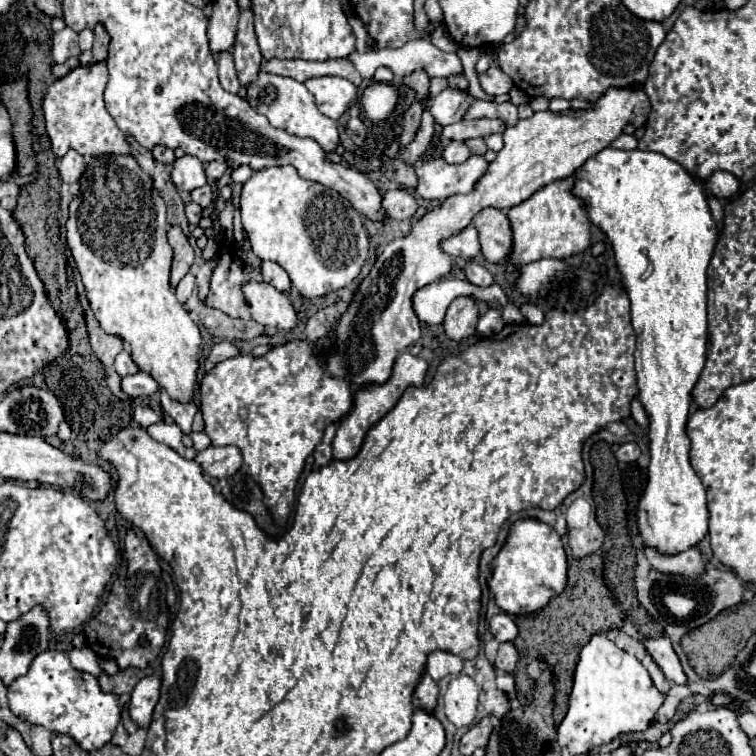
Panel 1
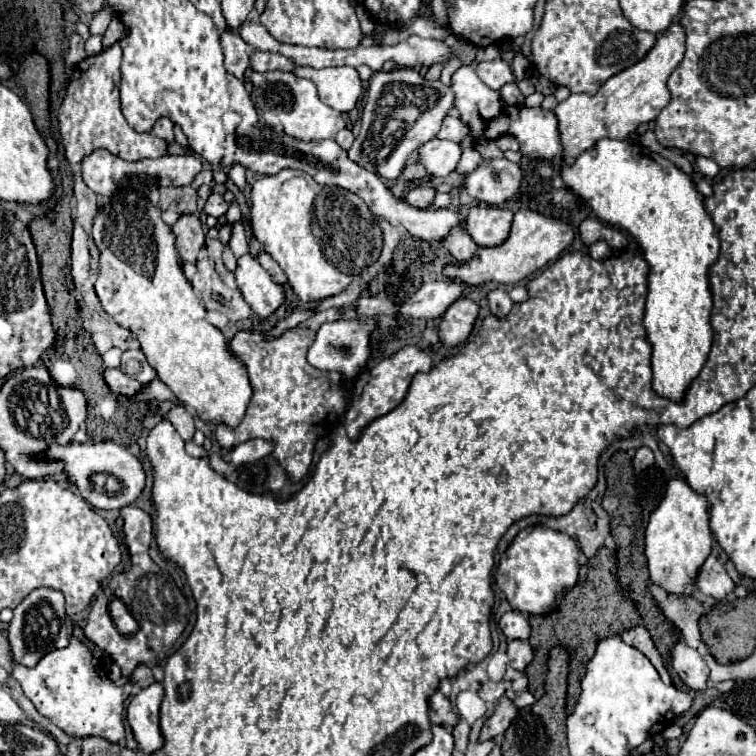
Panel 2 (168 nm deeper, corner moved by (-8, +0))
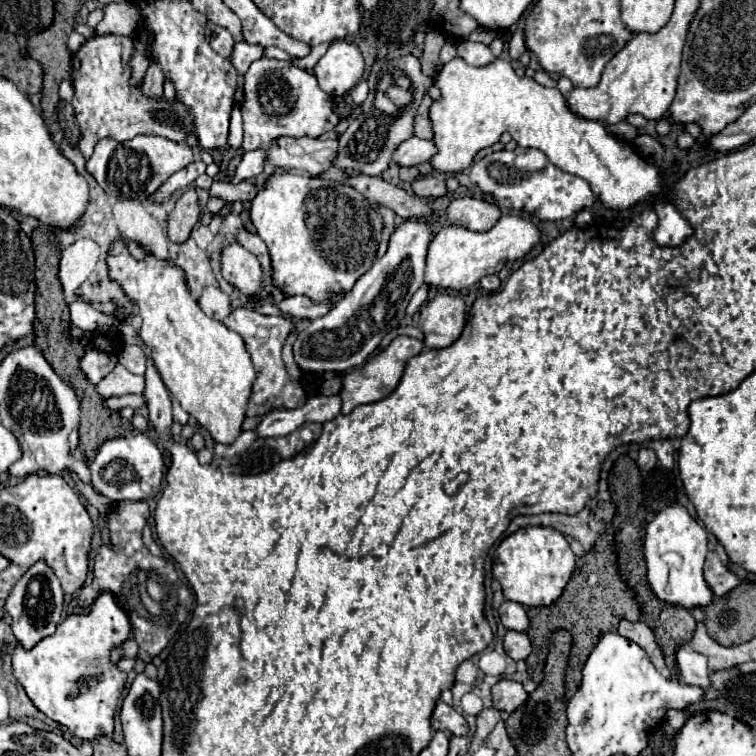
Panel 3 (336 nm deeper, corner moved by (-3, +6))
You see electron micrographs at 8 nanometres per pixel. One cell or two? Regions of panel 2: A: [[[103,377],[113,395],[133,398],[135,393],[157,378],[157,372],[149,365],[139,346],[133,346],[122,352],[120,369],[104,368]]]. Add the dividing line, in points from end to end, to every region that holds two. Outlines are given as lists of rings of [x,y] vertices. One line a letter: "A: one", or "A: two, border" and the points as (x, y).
A: two, border (119, 370), (122, 370), (132, 378), (147, 383)

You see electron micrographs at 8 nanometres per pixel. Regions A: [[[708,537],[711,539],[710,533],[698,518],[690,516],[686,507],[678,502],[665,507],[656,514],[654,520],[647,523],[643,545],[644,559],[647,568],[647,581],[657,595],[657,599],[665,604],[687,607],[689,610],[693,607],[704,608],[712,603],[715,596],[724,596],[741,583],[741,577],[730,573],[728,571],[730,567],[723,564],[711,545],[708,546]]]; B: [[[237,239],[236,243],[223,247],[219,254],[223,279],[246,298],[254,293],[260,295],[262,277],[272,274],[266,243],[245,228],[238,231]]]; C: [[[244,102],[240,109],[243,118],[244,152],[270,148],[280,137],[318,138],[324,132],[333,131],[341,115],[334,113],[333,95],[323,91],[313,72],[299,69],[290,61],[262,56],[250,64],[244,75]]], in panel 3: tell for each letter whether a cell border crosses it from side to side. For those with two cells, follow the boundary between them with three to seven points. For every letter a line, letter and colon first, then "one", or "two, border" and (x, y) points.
A: two, border (710, 547), (705, 554), (702, 574), (714, 596)
B: two, border (236, 242), (247, 248), (255, 256), (263, 275)
C: one

